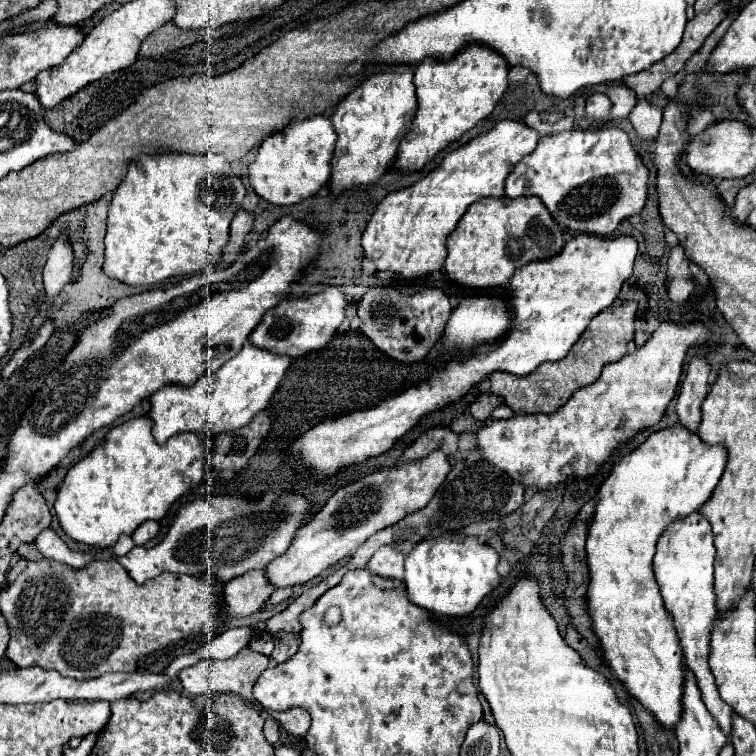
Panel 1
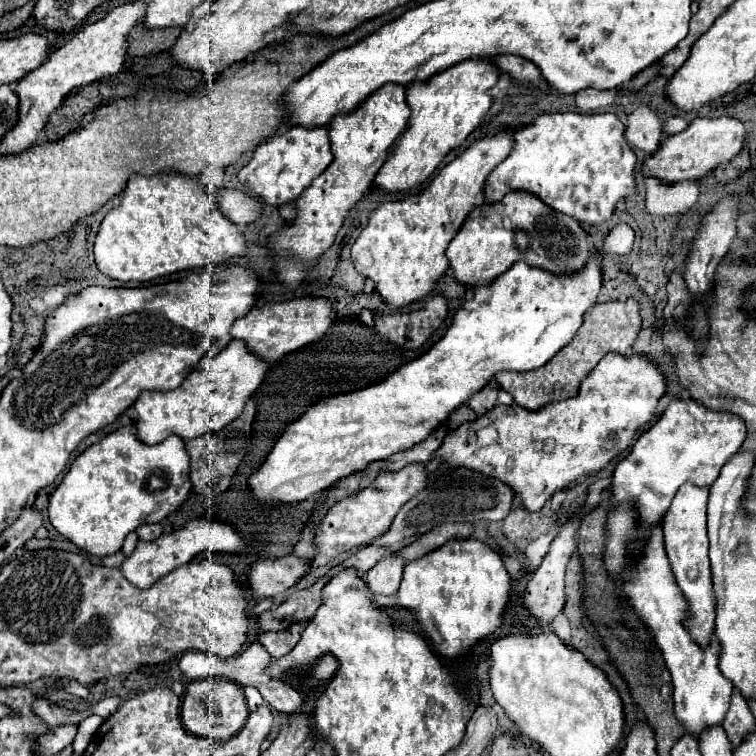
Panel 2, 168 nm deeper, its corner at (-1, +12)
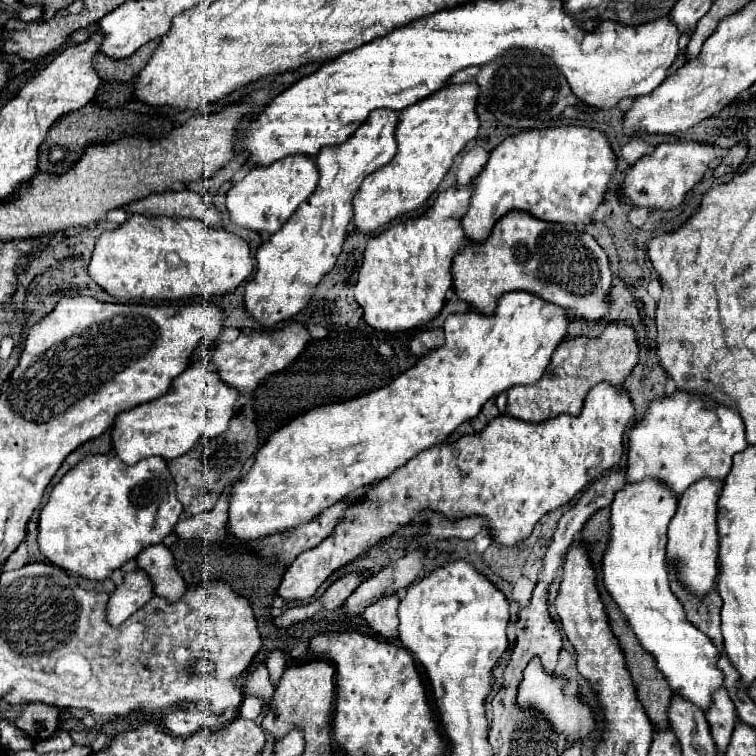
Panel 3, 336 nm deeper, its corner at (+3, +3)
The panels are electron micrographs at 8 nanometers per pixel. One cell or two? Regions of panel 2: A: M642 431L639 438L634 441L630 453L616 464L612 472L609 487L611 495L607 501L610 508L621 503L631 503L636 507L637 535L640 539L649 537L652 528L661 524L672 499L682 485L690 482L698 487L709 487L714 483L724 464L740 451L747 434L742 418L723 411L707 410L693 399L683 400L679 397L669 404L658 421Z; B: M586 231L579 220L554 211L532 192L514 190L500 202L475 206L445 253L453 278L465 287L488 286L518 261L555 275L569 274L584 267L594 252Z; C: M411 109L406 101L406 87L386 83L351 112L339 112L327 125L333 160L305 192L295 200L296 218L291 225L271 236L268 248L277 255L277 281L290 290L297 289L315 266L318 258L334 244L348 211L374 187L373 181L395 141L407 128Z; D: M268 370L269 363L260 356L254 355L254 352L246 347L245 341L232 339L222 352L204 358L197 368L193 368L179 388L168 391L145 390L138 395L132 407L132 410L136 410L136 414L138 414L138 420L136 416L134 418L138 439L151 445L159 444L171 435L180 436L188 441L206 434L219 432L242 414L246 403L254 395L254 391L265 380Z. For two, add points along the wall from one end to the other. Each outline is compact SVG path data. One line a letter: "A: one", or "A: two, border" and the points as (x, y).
A: one
B: one
C: one
D: one

